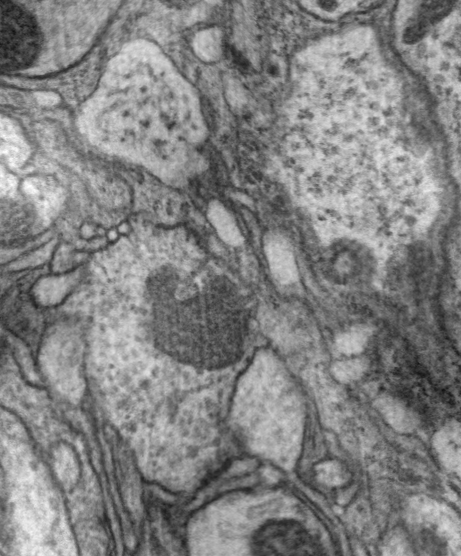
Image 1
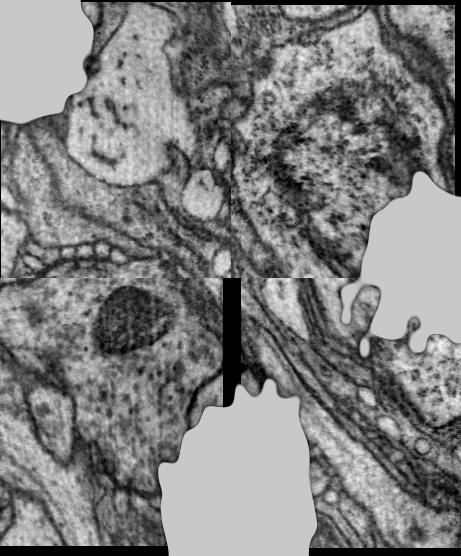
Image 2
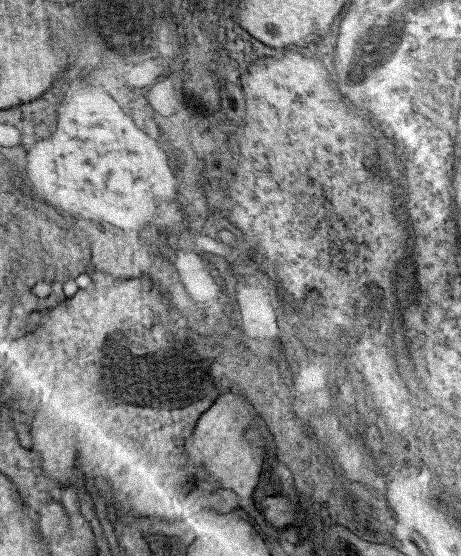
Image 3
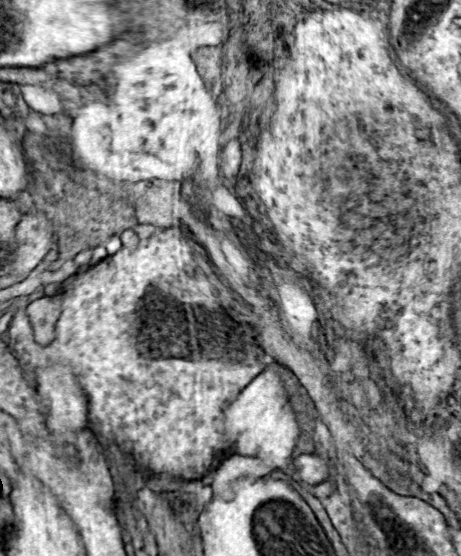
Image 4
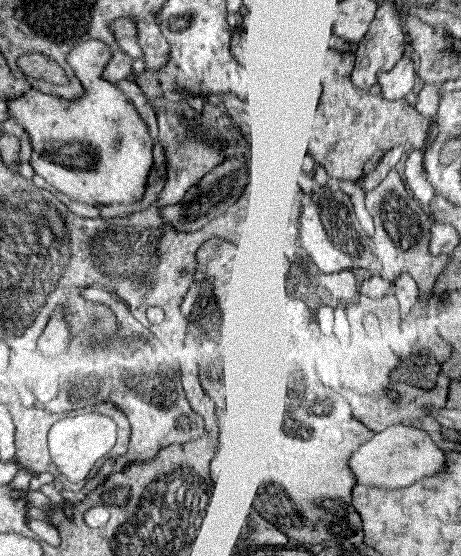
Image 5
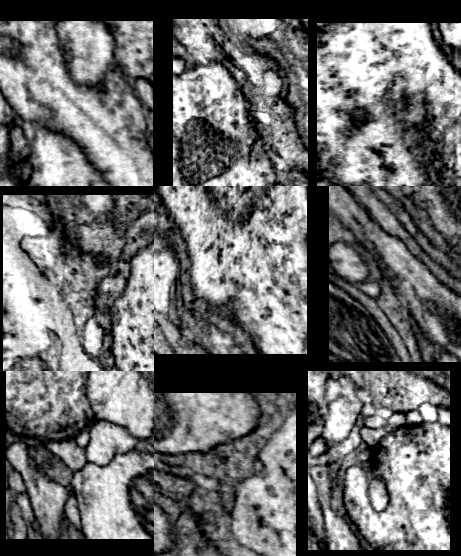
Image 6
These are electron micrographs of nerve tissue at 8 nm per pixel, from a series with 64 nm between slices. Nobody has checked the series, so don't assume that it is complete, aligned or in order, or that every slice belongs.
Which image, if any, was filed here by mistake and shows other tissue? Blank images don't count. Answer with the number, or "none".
5

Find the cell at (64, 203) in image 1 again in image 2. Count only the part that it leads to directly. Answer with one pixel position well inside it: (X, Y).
(8, 235)

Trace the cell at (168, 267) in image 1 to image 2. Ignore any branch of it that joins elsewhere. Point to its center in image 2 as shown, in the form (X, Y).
(113, 324)

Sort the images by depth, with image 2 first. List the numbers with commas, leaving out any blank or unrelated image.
2, 6, 4, 3, 1

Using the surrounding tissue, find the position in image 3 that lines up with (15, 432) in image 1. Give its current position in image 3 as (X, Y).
(4, 491)

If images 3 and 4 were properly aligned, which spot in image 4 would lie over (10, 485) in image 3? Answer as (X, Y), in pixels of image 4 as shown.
(20, 427)

